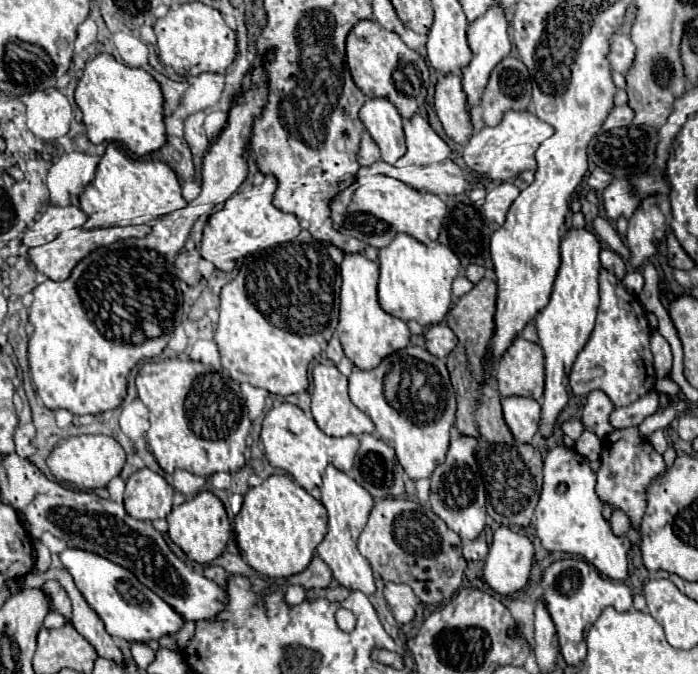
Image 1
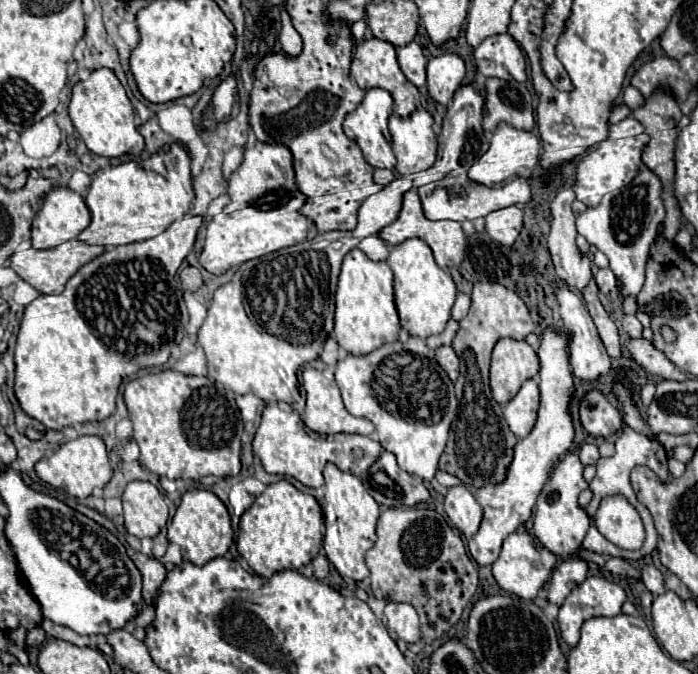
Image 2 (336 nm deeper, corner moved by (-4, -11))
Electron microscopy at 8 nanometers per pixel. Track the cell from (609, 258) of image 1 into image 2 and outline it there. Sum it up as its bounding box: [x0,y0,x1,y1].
[594,269,616,295]

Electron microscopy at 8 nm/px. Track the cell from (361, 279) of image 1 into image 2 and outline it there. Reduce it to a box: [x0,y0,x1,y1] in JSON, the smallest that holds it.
[334,249,400,355]

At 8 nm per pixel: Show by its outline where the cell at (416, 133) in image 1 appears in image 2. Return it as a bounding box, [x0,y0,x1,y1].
[388,109,436,175]

